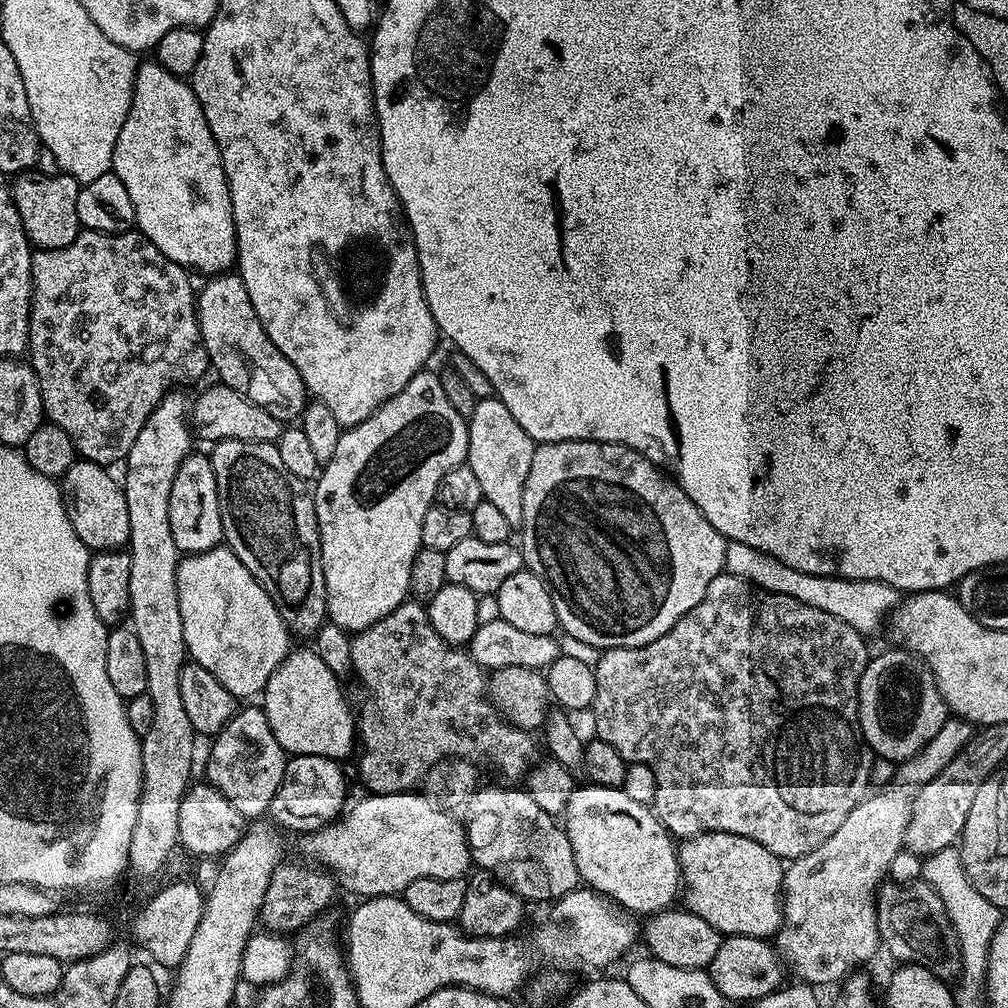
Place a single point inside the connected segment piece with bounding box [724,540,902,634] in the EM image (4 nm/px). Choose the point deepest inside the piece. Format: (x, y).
(865, 604)

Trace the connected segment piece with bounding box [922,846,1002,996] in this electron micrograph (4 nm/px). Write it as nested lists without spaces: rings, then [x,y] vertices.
[[[959,847],[938,850],[933,856],[923,857],[923,861],[922,879],[930,885],[934,894],[938,894],[938,898],[942,898],[942,906],[946,906],[946,914],[950,914],[950,922],[958,934],[964,988],[972,996],[978,995],[979,992],[981,995],[982,985],[988,975],[990,942],[1000,925],[1002,910],[994,906],[994,902],[986,902],[986,898],[982,898],[978,890],[974,890],[970,878],[966,878]]]

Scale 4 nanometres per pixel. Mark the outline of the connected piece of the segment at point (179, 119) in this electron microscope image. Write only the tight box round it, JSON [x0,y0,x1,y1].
[112,58,236,274]

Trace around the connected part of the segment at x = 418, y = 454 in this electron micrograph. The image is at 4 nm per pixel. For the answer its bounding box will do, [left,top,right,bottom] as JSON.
[314,370,468,634]

